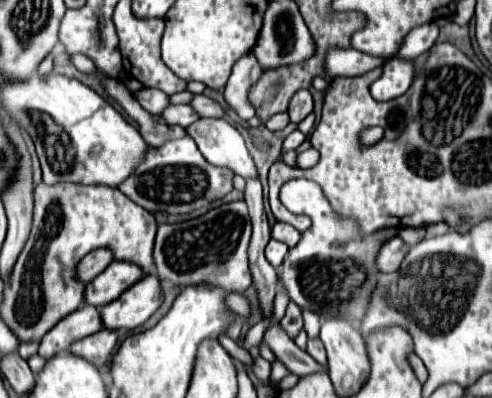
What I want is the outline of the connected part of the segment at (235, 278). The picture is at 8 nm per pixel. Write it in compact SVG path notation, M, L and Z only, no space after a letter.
M243 200L229 202L179 224L159 224L153 262L159 280L169 280L175 286L211 284L229 292L245 292L251 286L247 266L247 246L251 238L251 220Z

